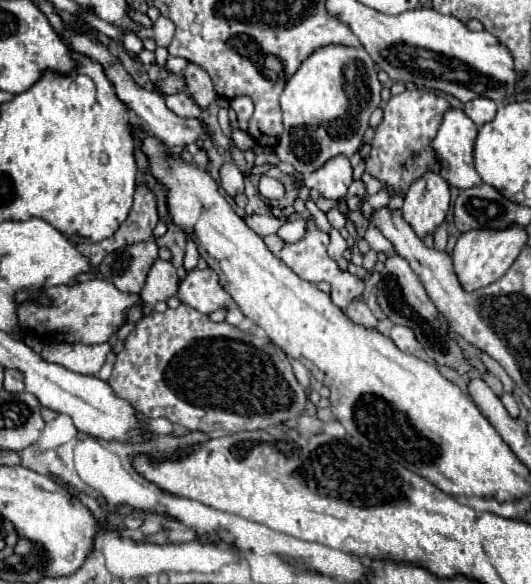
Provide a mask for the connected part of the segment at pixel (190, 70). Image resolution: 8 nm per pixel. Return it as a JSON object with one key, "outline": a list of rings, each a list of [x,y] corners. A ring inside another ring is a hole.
{"outline":[[[191,62],[191,64],[185,68],[183,76],[185,76],[185,82],[187,82],[189,94],[193,96],[193,100],[195,100],[201,108],[207,108],[207,106],[217,98],[209,74],[207,74],[199,64]]]}

